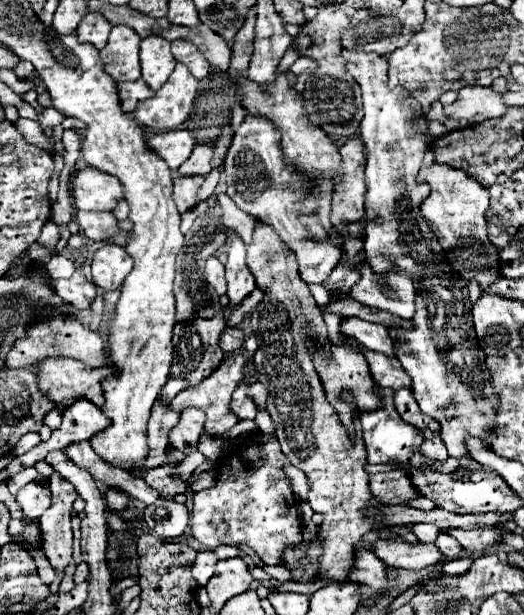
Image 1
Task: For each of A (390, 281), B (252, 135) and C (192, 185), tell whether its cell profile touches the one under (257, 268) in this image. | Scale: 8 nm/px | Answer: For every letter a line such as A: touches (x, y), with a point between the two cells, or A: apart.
A: apart
B: touches (287, 246)
C: apart

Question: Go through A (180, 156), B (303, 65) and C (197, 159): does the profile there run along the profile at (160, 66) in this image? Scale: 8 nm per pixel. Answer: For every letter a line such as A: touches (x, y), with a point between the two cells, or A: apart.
A: apart
B: apart
C: apart

